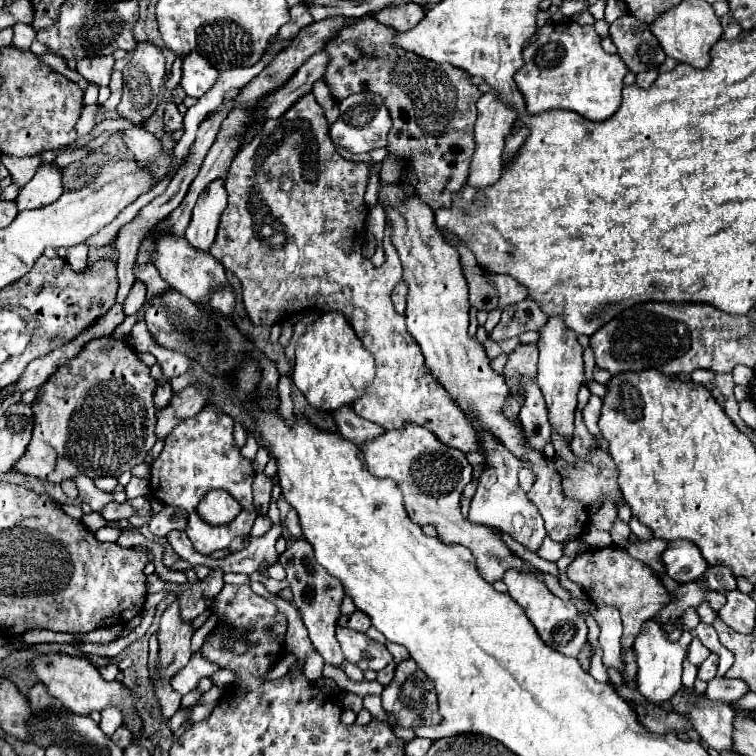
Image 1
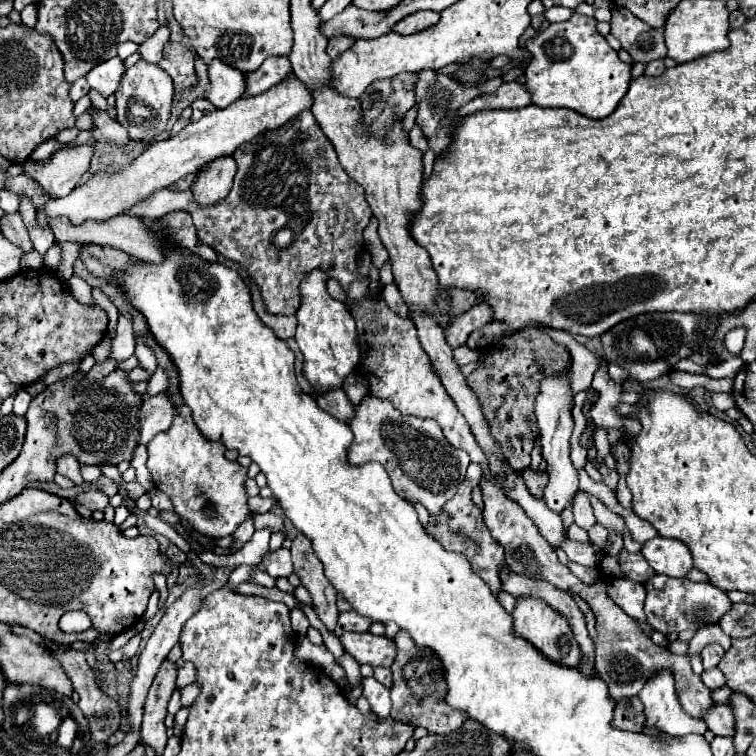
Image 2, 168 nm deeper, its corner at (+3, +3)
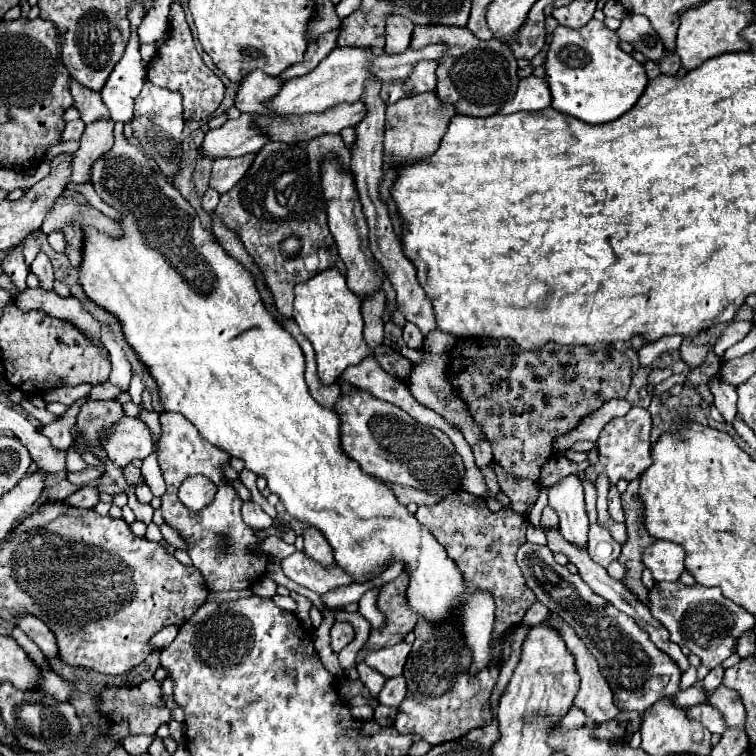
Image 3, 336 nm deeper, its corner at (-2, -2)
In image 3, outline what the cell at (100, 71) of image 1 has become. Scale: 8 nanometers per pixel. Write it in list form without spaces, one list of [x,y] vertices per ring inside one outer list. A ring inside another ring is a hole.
[[[134,2],[130,6],[128,18],[132,22],[132,38],[126,46],[124,56],[120,58],[120,62],[114,66],[112,74],[108,76],[104,88],[100,90],[102,102],[106,104],[110,118],[114,122],[130,122],[132,120],[132,106],[136,96],[142,90],[142,78],[144,78],[144,62],[140,58],[140,44],[138,44],[138,36],[136,36],[136,28],[144,18],[144,10],[138,2]]]

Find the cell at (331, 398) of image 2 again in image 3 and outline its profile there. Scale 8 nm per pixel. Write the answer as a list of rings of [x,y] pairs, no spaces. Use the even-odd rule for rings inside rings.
[[[278,314],[278,318],[284,322],[284,328],[296,338],[296,342],[300,344],[304,356],[306,356],[306,372],[304,372],[304,378],[306,378],[306,384],[308,384],[308,390],[310,394],[324,406],[324,408],[334,408],[336,406],[336,400],[340,400],[340,386],[338,384],[332,384],[332,386],[324,386],[320,384],[318,376],[316,376],[316,360],[314,360],[314,350],[312,350],[312,344],[306,340],[306,336],[298,330],[298,324],[294,320],[288,320],[284,316]]]

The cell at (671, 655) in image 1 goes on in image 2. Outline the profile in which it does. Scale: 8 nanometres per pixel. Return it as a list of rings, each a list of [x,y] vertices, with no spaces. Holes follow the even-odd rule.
[[[659,671],[647,681],[647,687],[639,693],[645,707],[645,727],[659,729],[671,737],[681,737],[689,733],[703,735],[707,731],[701,719],[687,715],[675,695],[671,671]]]

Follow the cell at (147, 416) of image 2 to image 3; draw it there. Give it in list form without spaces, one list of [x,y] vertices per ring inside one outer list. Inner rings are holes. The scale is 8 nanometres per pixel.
[[[140,416],[122,418],[108,430],[108,434],[102,436],[102,444],[108,458],[120,468],[124,468],[134,458],[144,460],[154,452],[152,432]]]

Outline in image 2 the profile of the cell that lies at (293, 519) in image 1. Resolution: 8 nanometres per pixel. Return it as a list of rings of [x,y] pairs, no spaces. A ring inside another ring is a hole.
[[[260,495],[255,497],[249,497],[248,506],[252,513],[266,513],[272,509],[277,503],[274,496],[270,498],[263,498]]]

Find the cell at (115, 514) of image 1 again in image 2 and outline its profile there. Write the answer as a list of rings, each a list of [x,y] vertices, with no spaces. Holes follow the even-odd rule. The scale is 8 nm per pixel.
[[[85,489],[85,491],[81,491],[77,497],[75,497],[75,503],[79,503],[79,505],[85,505],[85,507],[89,507],[91,511],[97,511],[97,509],[105,509],[107,507],[107,503],[109,503],[109,497],[103,493],[103,491],[99,491],[99,489]]]

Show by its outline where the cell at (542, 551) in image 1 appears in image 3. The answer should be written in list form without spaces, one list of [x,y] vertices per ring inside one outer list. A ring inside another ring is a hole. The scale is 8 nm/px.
[[[598,524],[590,526],[588,554],[596,564],[606,568],[612,560],[616,560],[620,556],[620,548],[622,546],[610,536],[610,532],[606,528],[600,528]]]

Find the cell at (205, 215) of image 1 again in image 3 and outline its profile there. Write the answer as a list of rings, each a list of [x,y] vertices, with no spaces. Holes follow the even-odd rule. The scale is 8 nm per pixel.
[[[240,156],[240,158],[220,158],[214,160],[212,174],[210,174],[210,188],[218,194],[226,194],[236,186],[236,182],[244,176],[248,166],[252,164],[254,156]]]

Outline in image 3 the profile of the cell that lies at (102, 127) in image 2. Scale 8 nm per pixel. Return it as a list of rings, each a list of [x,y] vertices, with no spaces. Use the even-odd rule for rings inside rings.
[[[76,80],[70,82],[70,92],[74,96],[74,106],[80,110],[82,120],[86,124],[92,124],[100,118],[108,118],[108,110],[106,110],[106,106],[104,106],[98,92],[80,86]]]

